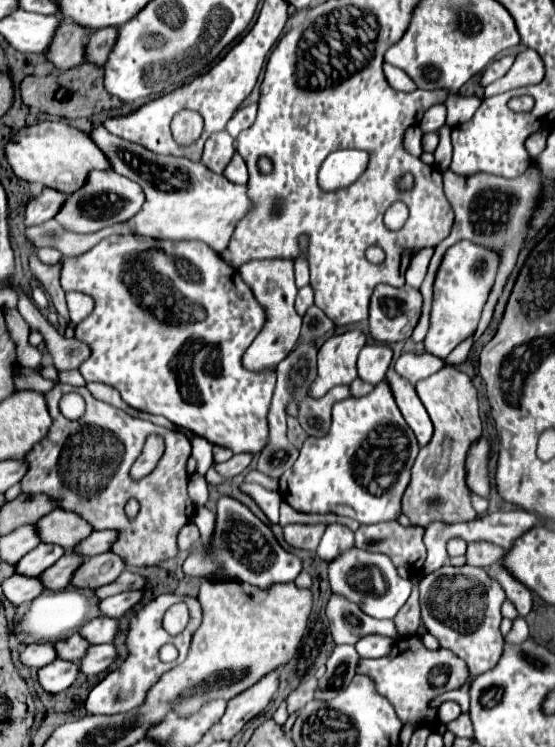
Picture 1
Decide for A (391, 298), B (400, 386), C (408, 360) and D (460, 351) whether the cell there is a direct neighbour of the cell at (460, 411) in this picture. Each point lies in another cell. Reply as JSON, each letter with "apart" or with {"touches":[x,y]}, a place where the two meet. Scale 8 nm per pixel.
{"A":"apart","B":{"touches":[428,415]},"C":{"touches":[430,375]},"D":{"touches":[451,365]}}

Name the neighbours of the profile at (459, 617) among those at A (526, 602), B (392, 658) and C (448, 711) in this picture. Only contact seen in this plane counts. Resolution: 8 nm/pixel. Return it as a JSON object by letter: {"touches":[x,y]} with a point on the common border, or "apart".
{"A":{"touches":[499,582]},"B":{"touches":[458,657]},"C":"apart"}

